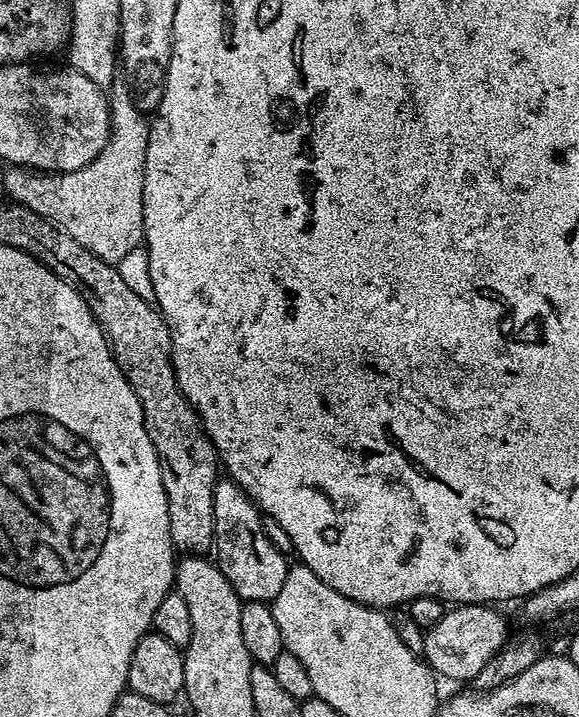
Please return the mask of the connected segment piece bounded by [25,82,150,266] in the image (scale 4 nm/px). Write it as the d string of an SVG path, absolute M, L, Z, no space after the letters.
M121 82L107 93L108 111L112 117L112 132L108 136L108 144L98 154L98 158L85 168L76 172L63 174L44 174L40 180L28 180L28 203L26 208L34 210L42 218L46 218L54 226L58 226L78 246L90 250L98 258L116 266L120 259L126 257L130 250L141 247L144 238L144 219L142 218L142 182L146 166L146 146L148 145L149 121L145 113L140 111L136 98L127 83Z

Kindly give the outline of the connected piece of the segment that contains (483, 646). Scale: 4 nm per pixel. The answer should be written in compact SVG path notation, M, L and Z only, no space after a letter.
M486 604L449 607L441 620L423 633L422 656L437 677L475 681L482 668L498 655L500 648L505 647L504 624L494 609Z

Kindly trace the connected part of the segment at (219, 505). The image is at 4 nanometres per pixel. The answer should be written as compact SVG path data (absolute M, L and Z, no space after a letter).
M217 479L214 486L214 562L226 574L226 582L234 586L241 601L252 603L271 602L278 598L278 590L282 590L282 582L286 582L286 574L290 567L276 544L264 533L265 521L254 501L238 487L233 480Z

